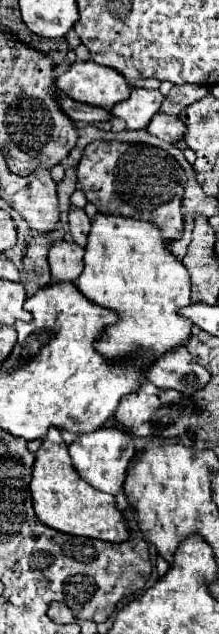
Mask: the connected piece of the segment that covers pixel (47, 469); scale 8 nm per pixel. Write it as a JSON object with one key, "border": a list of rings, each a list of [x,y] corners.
{"border":[[[49,428],[41,448],[35,452],[33,480],[29,488],[35,514],[43,520],[43,524],[49,524],[51,528],[57,528],[65,534],[99,538],[107,542],[125,542],[129,538],[127,522],[123,518],[123,512],[117,510],[115,498],[111,494],[95,490],[87,480],[79,476],[79,472],[71,464],[67,444],[63,442],[59,428]]]}

